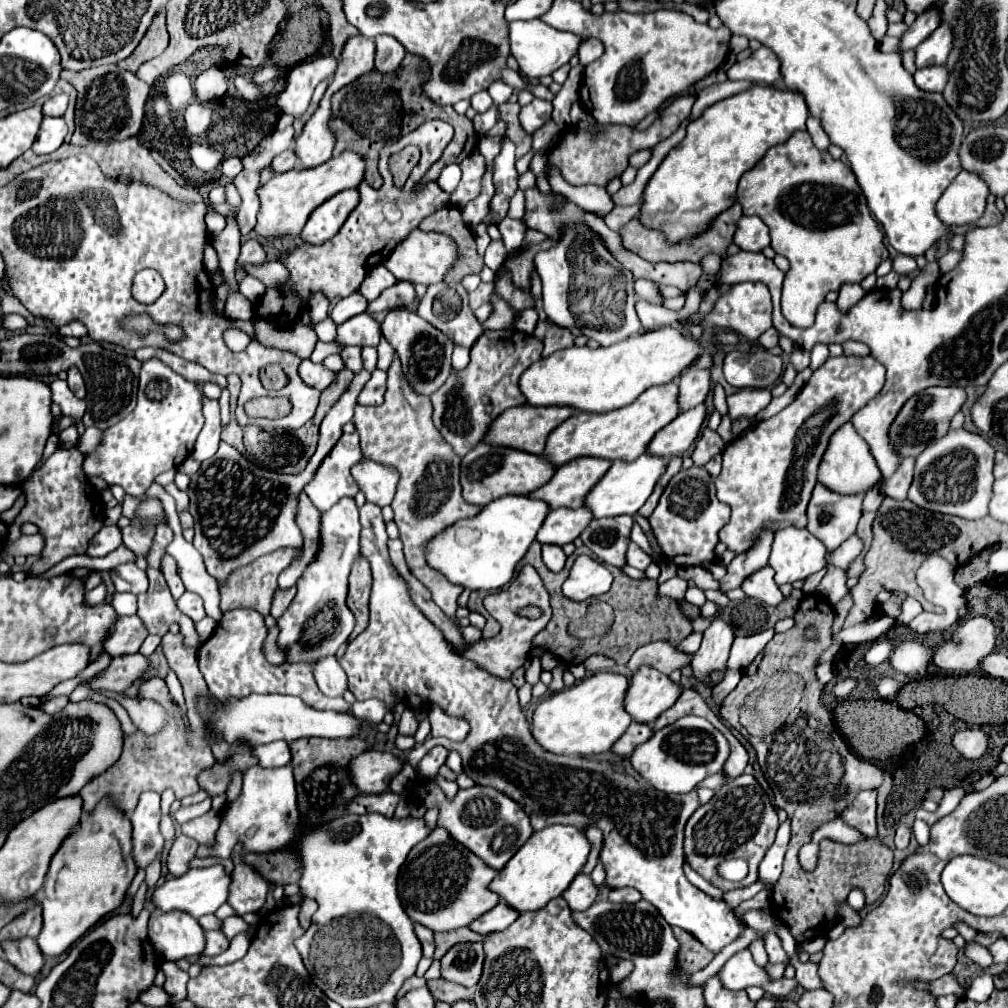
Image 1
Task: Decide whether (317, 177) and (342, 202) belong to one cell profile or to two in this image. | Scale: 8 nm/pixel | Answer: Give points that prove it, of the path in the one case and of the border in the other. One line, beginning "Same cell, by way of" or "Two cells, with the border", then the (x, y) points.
Two cells, with the border (300, 235), (303, 227), (305, 227), (309, 220), (309, 215), (321, 203), (327, 201), (329, 197), (334, 197), (341, 191), (357, 188)

